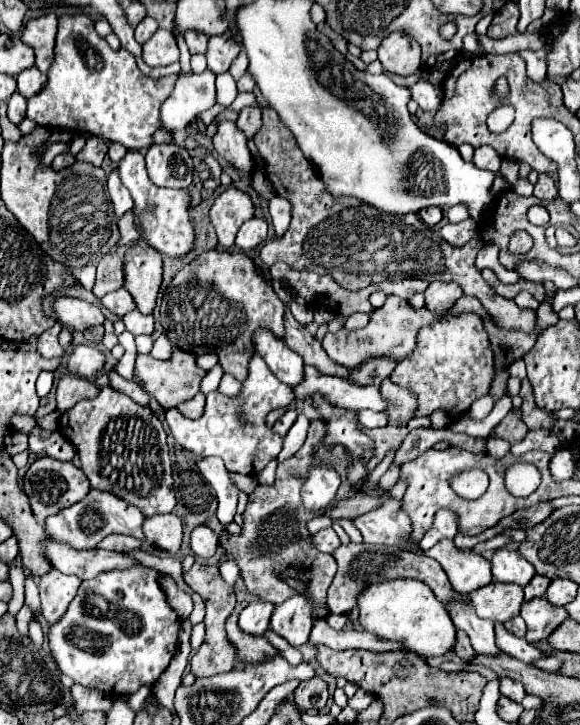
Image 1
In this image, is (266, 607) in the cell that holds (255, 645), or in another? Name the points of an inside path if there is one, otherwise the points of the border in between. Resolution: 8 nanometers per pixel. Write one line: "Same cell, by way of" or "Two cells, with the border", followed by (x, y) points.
Two cells, with the border (239, 616), (237, 625), (238, 628), (242, 630), (243, 633), (251, 634), (252, 636), (264, 635)

